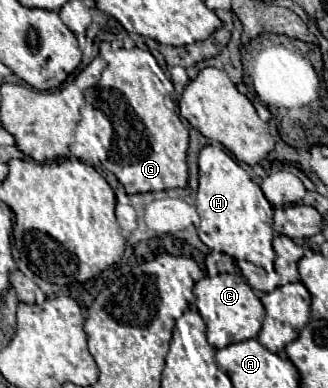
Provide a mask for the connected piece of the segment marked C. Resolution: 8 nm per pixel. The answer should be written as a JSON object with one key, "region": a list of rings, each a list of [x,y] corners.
{"region":[[[217,274],[213,278],[205,276],[195,284],[193,294],[197,298],[199,314],[207,326],[207,340],[213,348],[225,348],[229,344],[255,338],[259,334],[265,308],[243,276],[239,274]]]}

